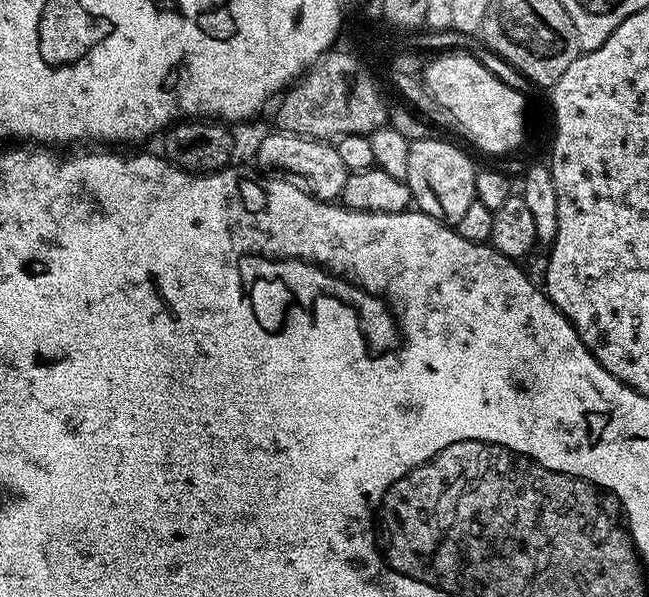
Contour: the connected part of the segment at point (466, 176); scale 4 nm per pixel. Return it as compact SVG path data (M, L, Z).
M415 140L410 143L410 162L406 162L408 185L412 191L415 207L421 212L427 212L430 218L440 220L443 224L456 226L466 210L476 198L476 173L478 164L475 164L462 149L448 140Z

